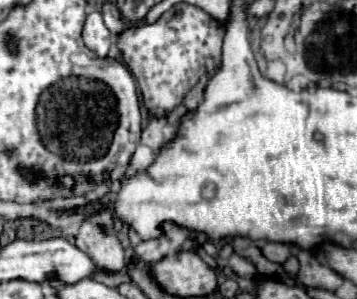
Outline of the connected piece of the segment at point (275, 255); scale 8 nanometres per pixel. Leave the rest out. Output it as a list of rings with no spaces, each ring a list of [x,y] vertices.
[[[268,242],[264,246],[264,256],[270,260],[270,262],[278,262],[278,264],[284,264],[290,256],[292,256],[292,250],[290,246],[286,244],[276,244],[276,242]]]

